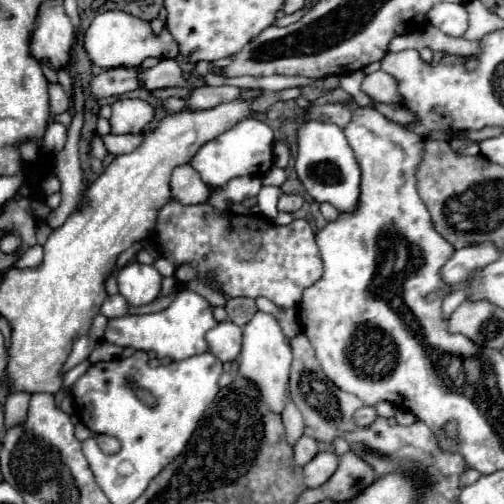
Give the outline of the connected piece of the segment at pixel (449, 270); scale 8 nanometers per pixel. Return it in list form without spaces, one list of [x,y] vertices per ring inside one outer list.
[[[472,245],[454,251],[454,255],[440,269],[442,281],[448,285],[460,285],[460,281],[464,281],[464,277],[468,277],[472,269],[494,261],[496,253],[502,253],[502,249],[496,249],[496,245]]]

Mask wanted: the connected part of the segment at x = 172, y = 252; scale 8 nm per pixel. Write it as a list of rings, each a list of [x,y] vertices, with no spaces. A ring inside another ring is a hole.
[[[170,199],[160,211],[150,239],[162,243],[162,255],[172,263],[194,263],[202,281],[210,271],[216,271],[226,297],[266,297],[280,309],[298,307],[302,291],[318,281],[322,273],[320,251],[304,219],[278,227],[262,215],[214,213],[210,205],[182,205]]]

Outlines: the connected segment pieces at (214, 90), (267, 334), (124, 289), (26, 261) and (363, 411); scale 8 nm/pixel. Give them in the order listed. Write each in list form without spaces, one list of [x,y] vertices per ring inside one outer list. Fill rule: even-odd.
[[[200,85],[200,87],[192,87],[188,97],[186,97],[186,105],[188,109],[212,109],[224,101],[232,101],[240,95],[248,95],[254,97],[258,95],[256,91],[242,91],[240,87],[230,87],[230,85],[222,85],[222,87],[212,87],[212,85]]]
[[[256,311],[254,317],[244,325],[242,351],[238,355],[240,375],[252,377],[252,381],[260,385],[260,393],[264,393],[264,401],[268,401],[268,409],[276,409],[276,413],[282,413],[284,409],[284,401],[286,401],[284,393],[288,385],[290,361],[292,361],[292,351],[288,345],[288,337],[282,333],[276,317],[272,313]]]
[[[132,261],[118,271],[116,281],[120,295],[124,295],[130,305],[140,307],[152,303],[158,297],[162,277],[152,265],[142,265],[138,261]]]
[[[34,245],[34,247],[28,247],[20,257],[18,261],[14,263],[18,269],[26,269],[26,267],[36,267],[40,265],[42,261],[42,247],[40,245]]]
[[[360,407],[360,409],[354,413],[354,423],[356,423],[356,425],[370,425],[376,417],[378,417],[378,415],[376,415],[374,407]]]

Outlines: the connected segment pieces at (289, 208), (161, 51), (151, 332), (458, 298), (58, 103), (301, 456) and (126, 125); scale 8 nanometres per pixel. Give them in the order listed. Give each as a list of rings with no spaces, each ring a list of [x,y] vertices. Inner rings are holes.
[[[280,195],[280,199],[278,199],[278,211],[284,211],[284,213],[294,213],[294,211],[298,211],[300,207],[302,207],[302,203],[304,203],[304,197],[300,197],[300,195]]]
[[[104,11],[98,13],[90,27],[84,33],[84,49],[90,57],[90,61],[102,69],[112,67],[140,67],[140,63],[146,57],[176,57],[178,43],[172,39],[172,35],[164,29],[162,35],[154,35],[150,25],[146,21],[140,21],[138,17],[132,17],[124,11]]]
[[[180,289],[172,305],[164,311],[150,313],[150,315],[126,315],[118,319],[108,319],[102,341],[122,345],[122,347],[132,347],[132,349],[142,349],[142,351],[156,351],[160,359],[162,357],[170,357],[172,361],[188,359],[192,355],[200,355],[208,351],[204,335],[212,327],[216,327],[212,309],[214,307],[202,295],[190,289]]]
[[[456,289],[456,291],[452,291],[452,293],[444,299],[444,303],[442,303],[442,317],[448,319],[448,317],[452,315],[452,311],[454,311],[464,299],[466,299],[466,289]]]
[[[50,83],[48,85],[48,93],[50,93],[50,115],[58,115],[68,111],[68,93],[64,91],[64,87],[60,83]]]
[[[302,435],[296,443],[294,443],[294,461],[298,465],[306,465],[314,455],[318,453],[318,443],[312,437]]]
[[[118,99],[112,103],[110,133],[128,135],[142,133],[154,117],[154,109],[140,99]]]

